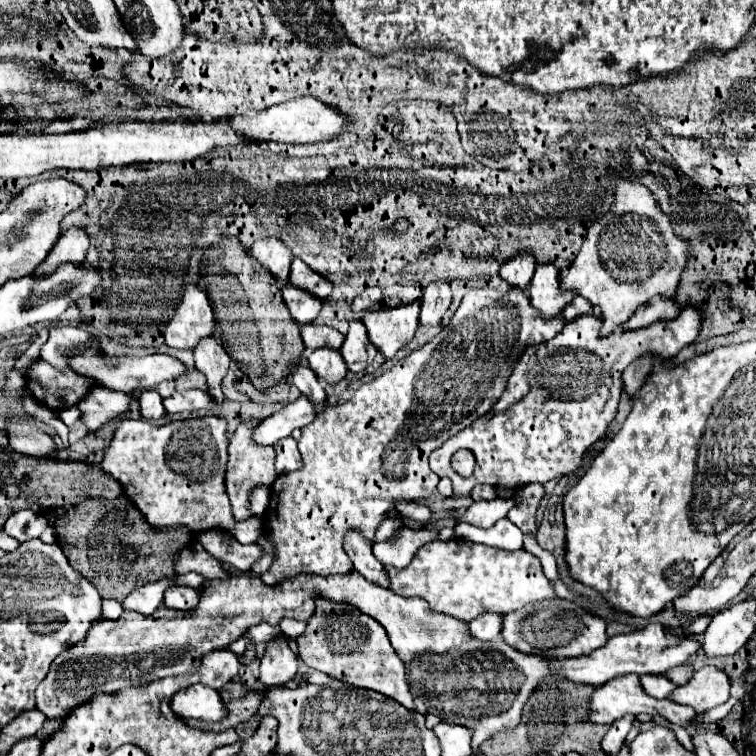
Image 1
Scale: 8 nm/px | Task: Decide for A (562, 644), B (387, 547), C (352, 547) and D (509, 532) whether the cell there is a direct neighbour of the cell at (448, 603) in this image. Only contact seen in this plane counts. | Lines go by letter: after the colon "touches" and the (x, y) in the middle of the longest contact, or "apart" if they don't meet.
A: touches (529, 603)
B: touches (413, 555)
C: touches (389, 576)
D: touches (487, 545)

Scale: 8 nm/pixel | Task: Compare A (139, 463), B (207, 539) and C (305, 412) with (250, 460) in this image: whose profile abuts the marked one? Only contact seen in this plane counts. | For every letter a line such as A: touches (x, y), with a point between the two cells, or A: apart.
A: touches (225, 489)
B: apart
C: touches (258, 442)

